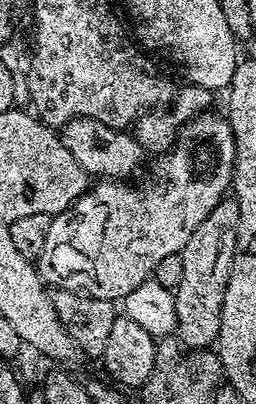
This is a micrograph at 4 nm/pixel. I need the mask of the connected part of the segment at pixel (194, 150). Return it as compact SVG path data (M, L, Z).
M216 112L202 113L197 118L193 118L191 122L185 123L179 131L174 145L167 151L166 157L168 159L164 162L164 183L160 186L161 194L156 186L128 186L132 184L124 180L100 180L91 188L85 190L84 195L70 209L63 210L62 213L52 218L50 232L46 232L46 245L42 247L39 258L35 259L34 262L36 272L39 274L40 280L45 287L59 288L60 290L81 290L89 298L105 298L106 301L115 303L117 300L127 298L130 292L134 292L138 287L145 285L151 279L148 277L167 258L175 259L180 251L186 248L186 240L190 240L190 236L194 236L194 228L198 228L198 224L202 224L202 220L206 220L206 216L210 216L210 212L220 203L221 198L229 193L232 184L232 173L234 172L234 160L236 159L236 141L234 140L232 125L228 122L227 117L220 115L219 118Z

